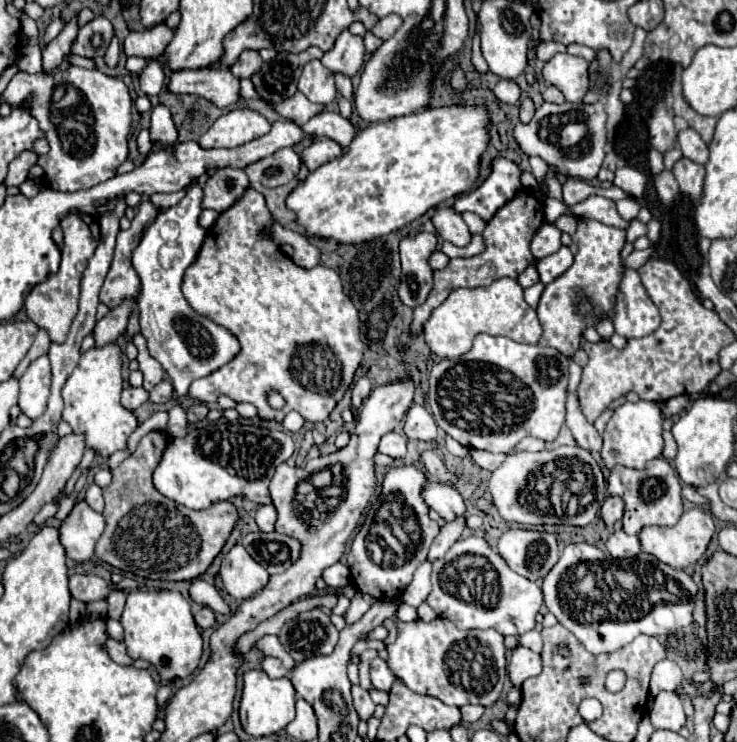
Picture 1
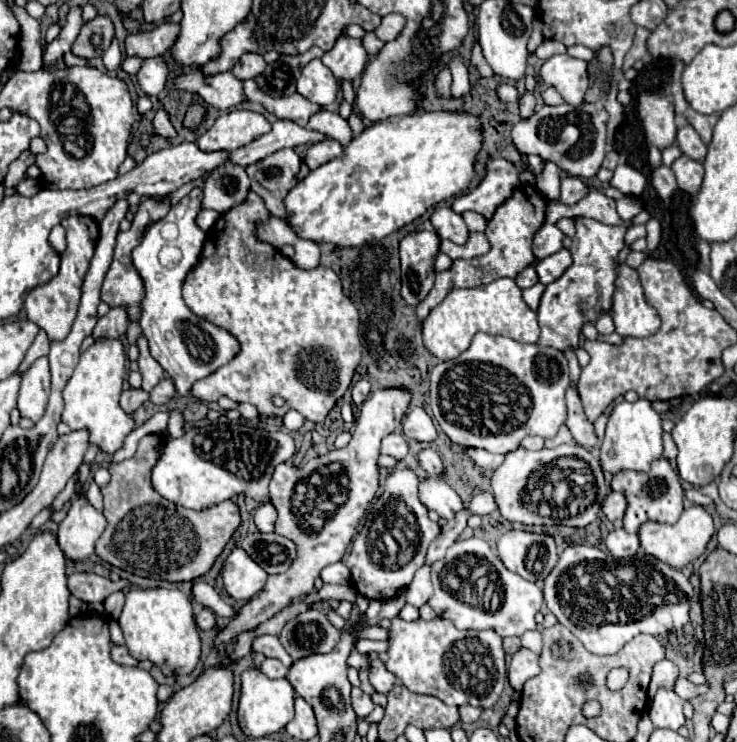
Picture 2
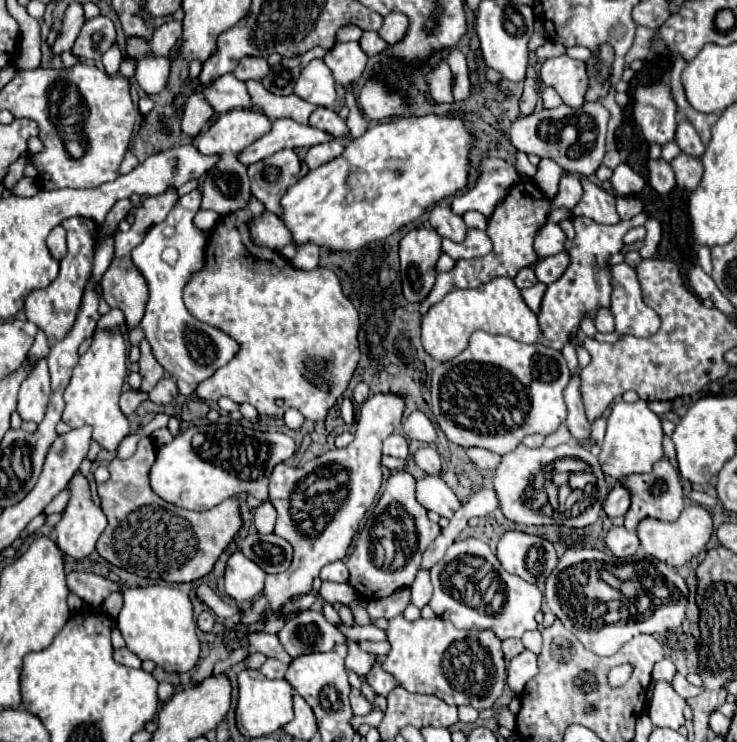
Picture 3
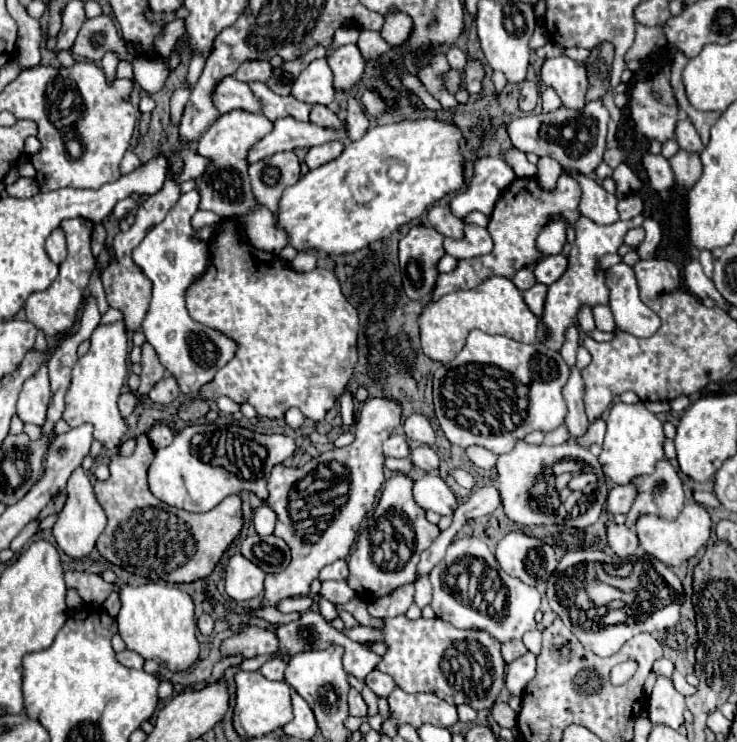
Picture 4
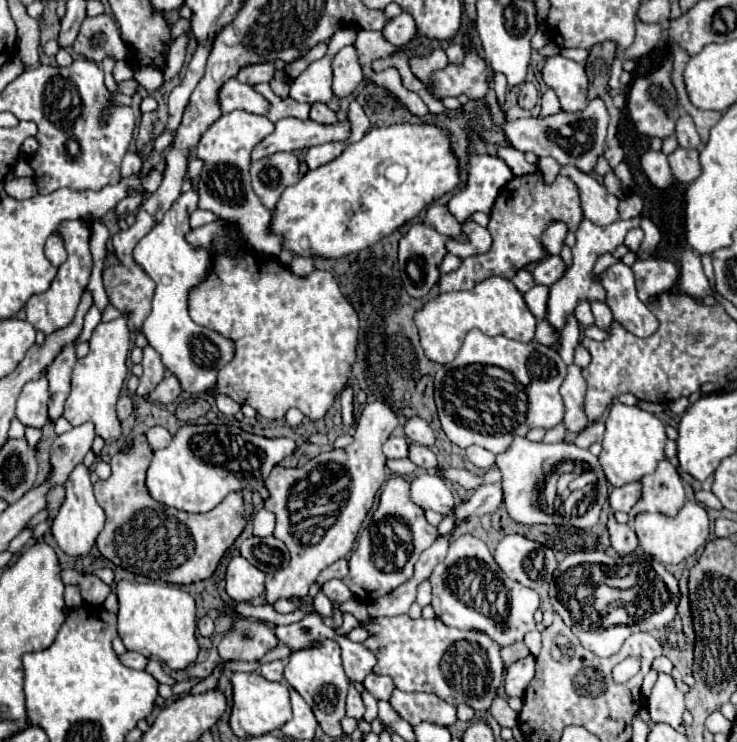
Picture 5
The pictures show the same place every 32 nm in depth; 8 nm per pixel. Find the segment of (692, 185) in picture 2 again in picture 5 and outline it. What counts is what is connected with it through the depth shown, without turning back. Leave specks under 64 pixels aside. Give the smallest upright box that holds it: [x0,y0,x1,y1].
[668,148,700,184]

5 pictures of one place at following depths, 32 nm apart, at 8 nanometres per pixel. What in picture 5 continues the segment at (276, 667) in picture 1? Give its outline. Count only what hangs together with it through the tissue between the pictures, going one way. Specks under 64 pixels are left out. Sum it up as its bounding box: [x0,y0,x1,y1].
[258,660,284,682]

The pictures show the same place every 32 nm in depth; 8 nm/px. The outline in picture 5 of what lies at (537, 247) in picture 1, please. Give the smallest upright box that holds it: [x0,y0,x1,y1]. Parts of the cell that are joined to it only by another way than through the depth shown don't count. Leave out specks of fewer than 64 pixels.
[542,226,566,254]

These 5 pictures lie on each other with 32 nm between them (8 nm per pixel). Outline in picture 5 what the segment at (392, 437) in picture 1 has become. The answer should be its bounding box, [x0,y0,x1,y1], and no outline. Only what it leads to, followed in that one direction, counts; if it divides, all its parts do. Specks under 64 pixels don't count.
[384,436,408,458]

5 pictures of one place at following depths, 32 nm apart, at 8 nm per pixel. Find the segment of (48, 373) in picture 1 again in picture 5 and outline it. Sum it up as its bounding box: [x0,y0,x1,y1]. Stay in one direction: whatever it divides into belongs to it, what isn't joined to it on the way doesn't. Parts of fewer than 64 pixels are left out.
[16,374,48,428]

